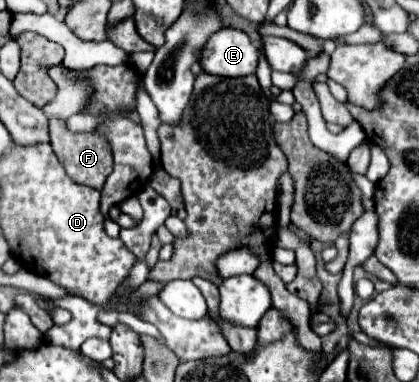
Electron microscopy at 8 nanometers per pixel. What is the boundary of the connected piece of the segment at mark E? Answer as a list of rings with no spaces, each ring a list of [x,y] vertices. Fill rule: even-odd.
[[[220,28],[202,50],[202,68],[208,74],[238,78],[256,72],[258,48],[236,28]]]

